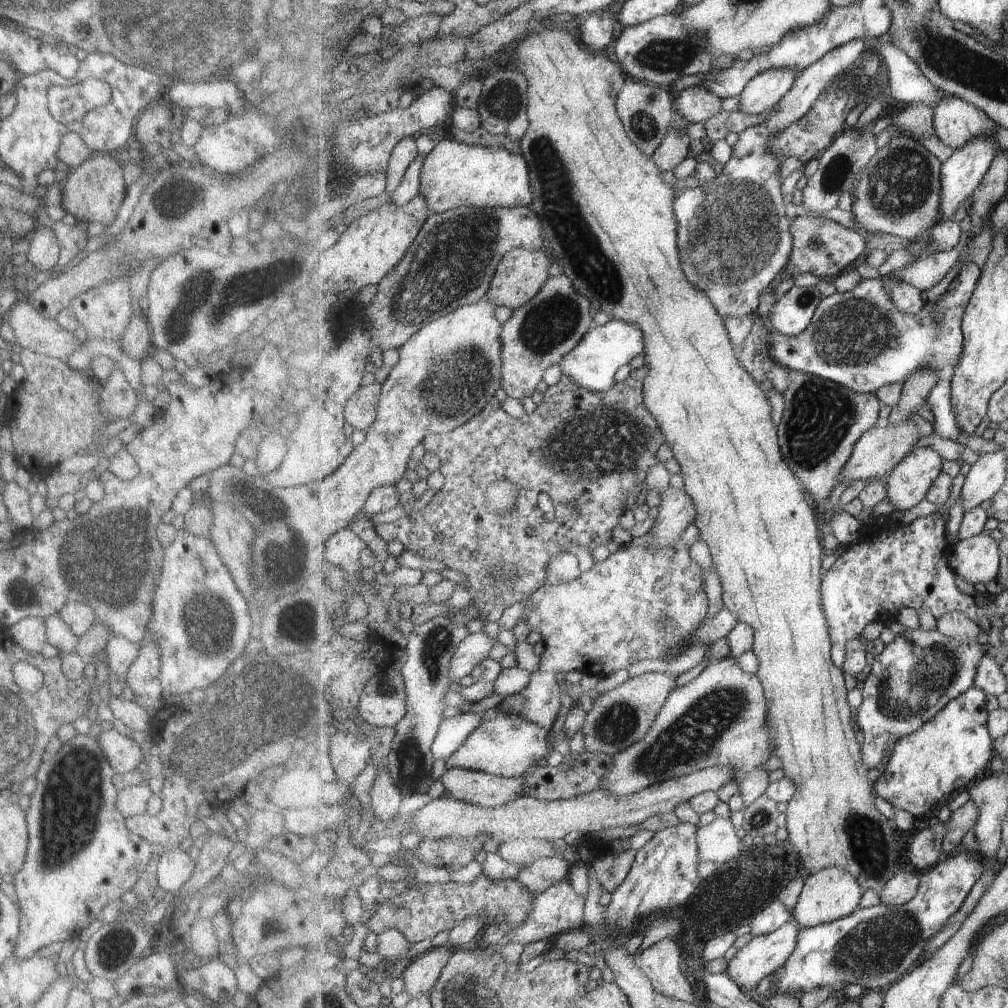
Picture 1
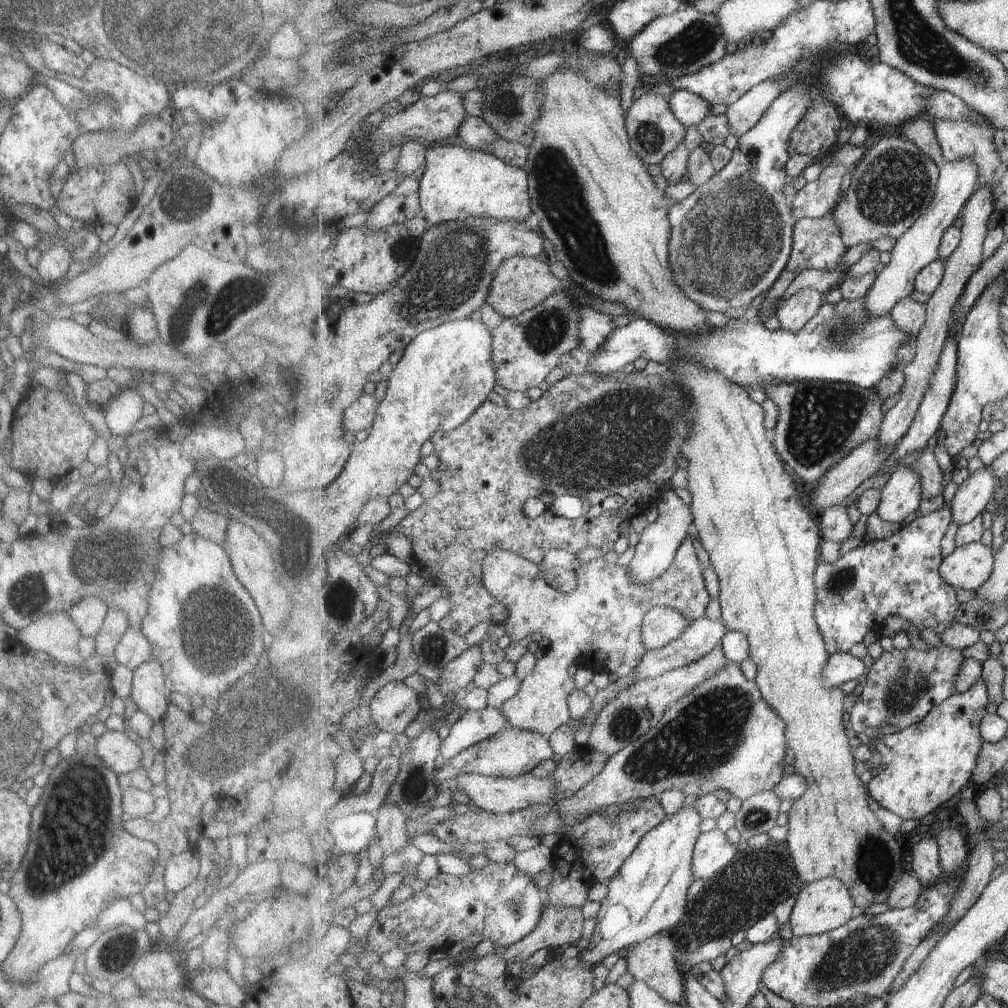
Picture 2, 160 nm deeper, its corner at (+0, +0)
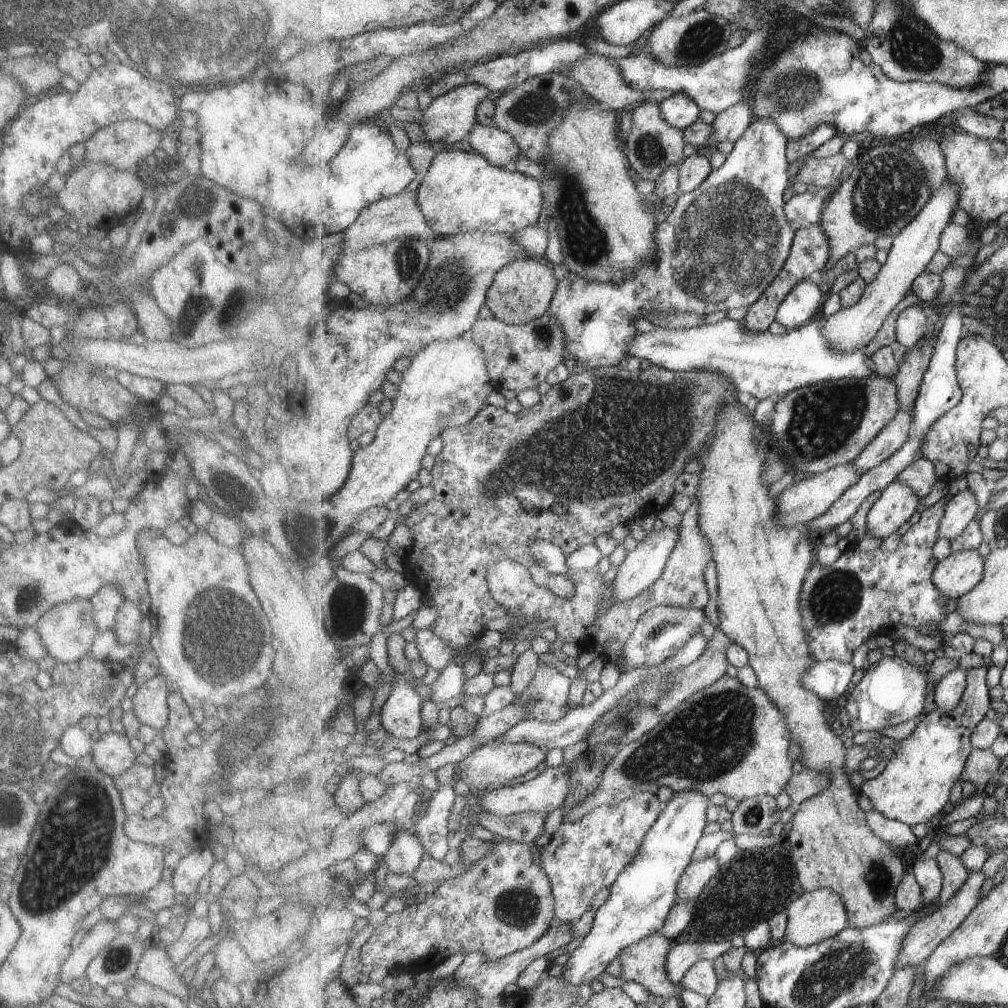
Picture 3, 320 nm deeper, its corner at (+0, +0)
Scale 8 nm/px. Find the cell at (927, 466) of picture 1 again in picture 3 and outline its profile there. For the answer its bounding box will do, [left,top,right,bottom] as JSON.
[867,480,921,538]

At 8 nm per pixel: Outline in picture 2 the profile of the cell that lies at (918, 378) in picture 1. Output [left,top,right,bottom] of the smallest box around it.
[878,186,995,448]

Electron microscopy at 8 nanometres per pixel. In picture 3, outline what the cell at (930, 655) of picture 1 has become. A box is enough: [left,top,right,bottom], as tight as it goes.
[845,655,927,736]

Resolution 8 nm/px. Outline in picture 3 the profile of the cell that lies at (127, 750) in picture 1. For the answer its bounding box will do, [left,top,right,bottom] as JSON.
[90,731,135,777]

